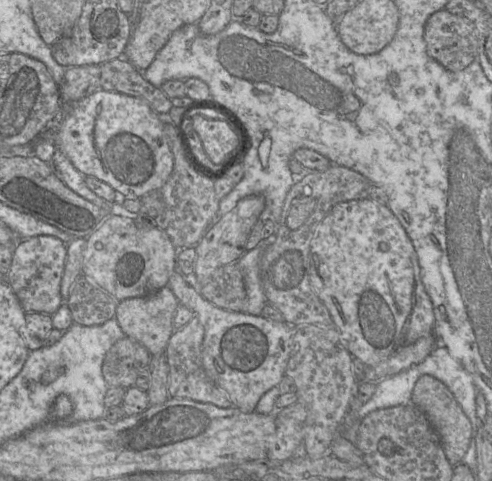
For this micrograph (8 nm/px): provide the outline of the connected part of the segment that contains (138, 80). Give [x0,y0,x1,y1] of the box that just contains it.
[100,58,173,116]

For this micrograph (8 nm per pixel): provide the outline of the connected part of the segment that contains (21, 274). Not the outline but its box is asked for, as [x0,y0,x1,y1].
[5,236,67,315]

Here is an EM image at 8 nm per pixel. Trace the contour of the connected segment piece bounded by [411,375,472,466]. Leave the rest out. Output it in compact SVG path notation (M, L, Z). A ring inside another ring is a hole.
M422 375L415 383L411 403L420 408L429 418L451 465L461 463L470 445L472 426L447 386L433 376Z

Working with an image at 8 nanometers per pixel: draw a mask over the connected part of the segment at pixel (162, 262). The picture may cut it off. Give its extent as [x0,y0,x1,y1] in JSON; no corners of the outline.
[82,214,177,302]

